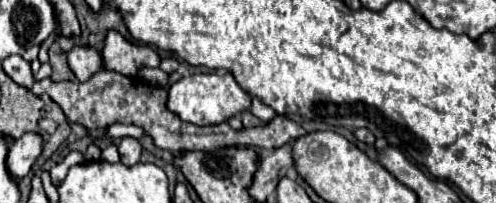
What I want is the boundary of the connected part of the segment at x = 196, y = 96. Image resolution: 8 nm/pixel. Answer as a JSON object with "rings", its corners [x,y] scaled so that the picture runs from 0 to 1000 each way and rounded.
{"rings":[[[399,360],[367,379],[359,409],[351,409],[339,438],[339,537],[351,547],[367,596],[391,606],[391,616],[440,616],[472,576],[476,557],[488,557],[504,537],[508,468],[492,448],[468,360]]]}

